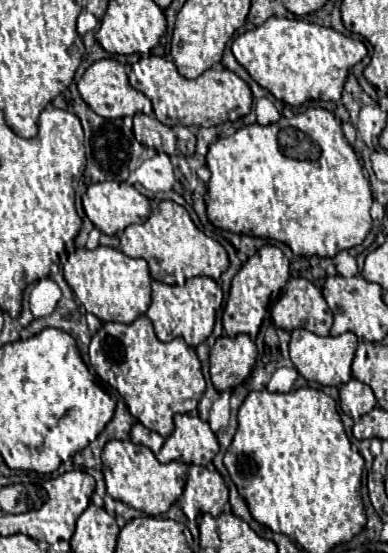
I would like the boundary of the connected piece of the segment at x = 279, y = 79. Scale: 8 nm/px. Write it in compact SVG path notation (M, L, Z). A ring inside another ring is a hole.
M274 16L274 18L268 18L262 26L240 34L232 42L232 54L248 70L252 80L256 80L270 94L274 94L276 100L298 108L306 100L340 100L348 70L366 56L366 46L360 40L348 38L332 28L324 28L324 26L314 24L314 22L288 20L288 18Z

